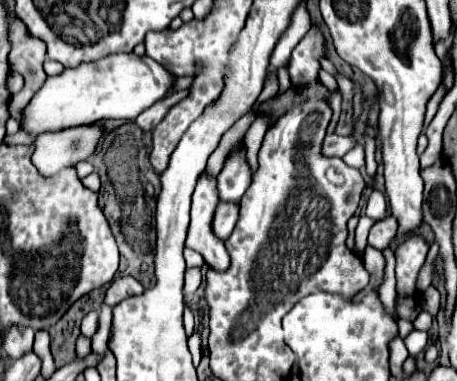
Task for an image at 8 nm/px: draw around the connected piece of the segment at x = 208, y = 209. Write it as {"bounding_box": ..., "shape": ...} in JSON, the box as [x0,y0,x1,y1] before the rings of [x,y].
{"bounding_box":[185,174,229,270],"shape":[[[203,174],[193,192],[191,222],[185,246],[199,252],[205,258],[207,266],[215,270],[225,270],[225,266],[229,266],[229,254],[223,246],[223,240],[213,234],[211,226],[217,204],[217,178]]]}

